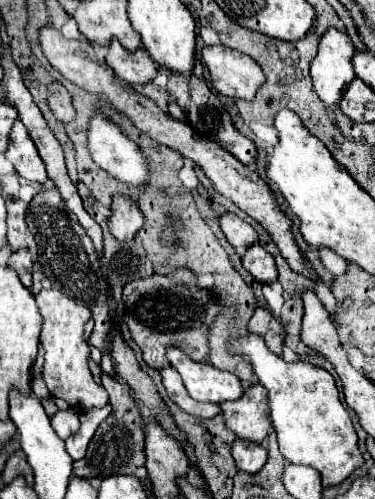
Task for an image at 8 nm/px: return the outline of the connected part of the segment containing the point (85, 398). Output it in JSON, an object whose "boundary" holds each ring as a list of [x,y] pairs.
{"boundary":[[[42,289],[36,295],[36,303],[42,315],[42,335],[40,341],[44,343],[44,367],[42,375],[46,387],[52,397],[64,399],[74,411],[88,411],[94,407],[104,407],[108,403],[108,393],[98,385],[88,369],[88,355],[90,347],[84,341],[84,323],[90,319],[90,311],[84,305],[74,303],[58,289]]]}

